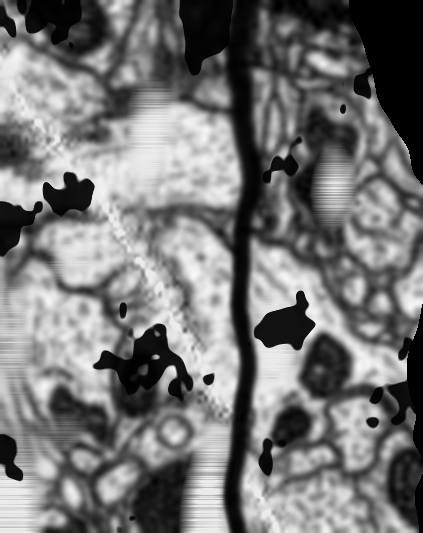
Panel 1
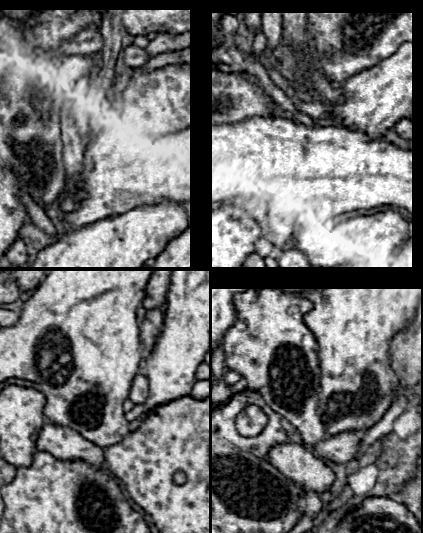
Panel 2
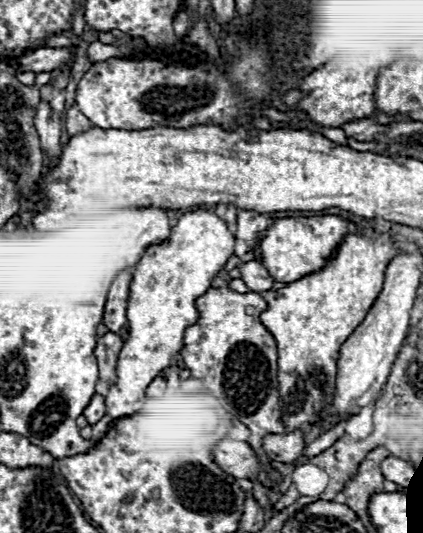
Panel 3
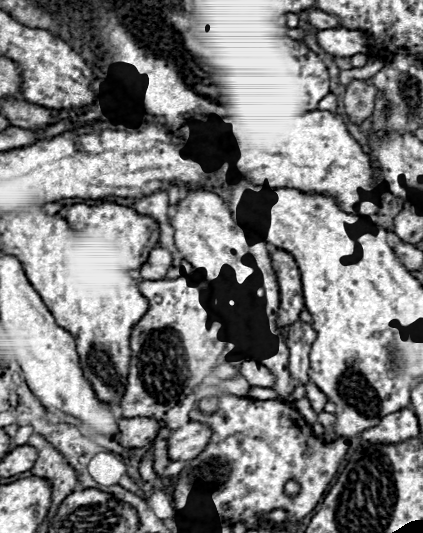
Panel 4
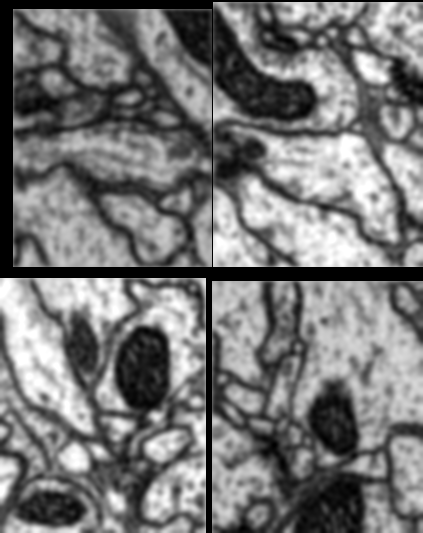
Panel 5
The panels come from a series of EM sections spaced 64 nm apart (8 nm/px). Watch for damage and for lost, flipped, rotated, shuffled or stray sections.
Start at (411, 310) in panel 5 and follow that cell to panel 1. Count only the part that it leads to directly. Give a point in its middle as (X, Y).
(355, 291)

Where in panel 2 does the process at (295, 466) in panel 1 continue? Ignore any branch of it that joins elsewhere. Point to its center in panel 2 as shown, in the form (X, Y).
(62, 443)

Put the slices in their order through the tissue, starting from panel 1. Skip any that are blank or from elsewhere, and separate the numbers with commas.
1, 2, 3, 4, 5

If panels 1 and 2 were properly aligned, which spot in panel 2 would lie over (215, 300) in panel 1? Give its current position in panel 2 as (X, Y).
(204, 289)

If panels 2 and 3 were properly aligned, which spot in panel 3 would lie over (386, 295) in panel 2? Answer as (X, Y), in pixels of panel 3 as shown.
(343, 301)

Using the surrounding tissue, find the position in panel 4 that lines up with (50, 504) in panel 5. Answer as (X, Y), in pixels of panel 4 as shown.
(94, 514)

